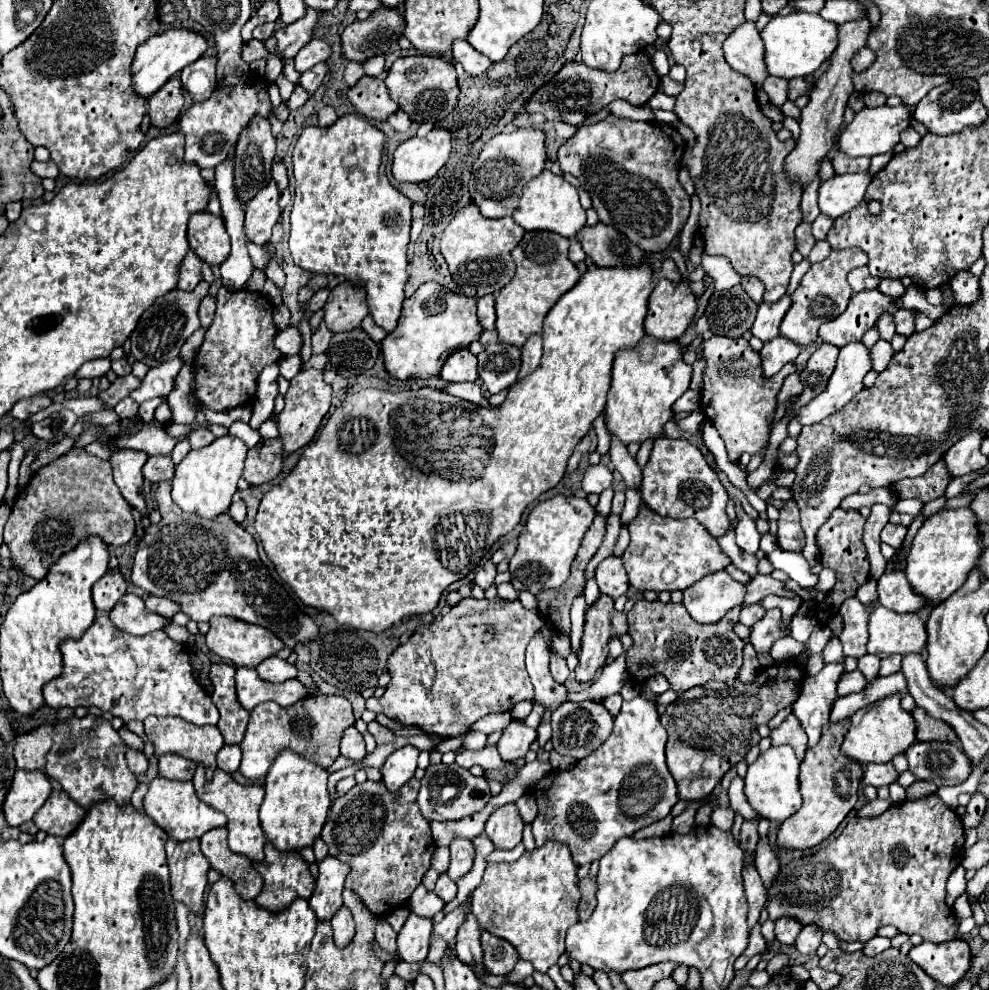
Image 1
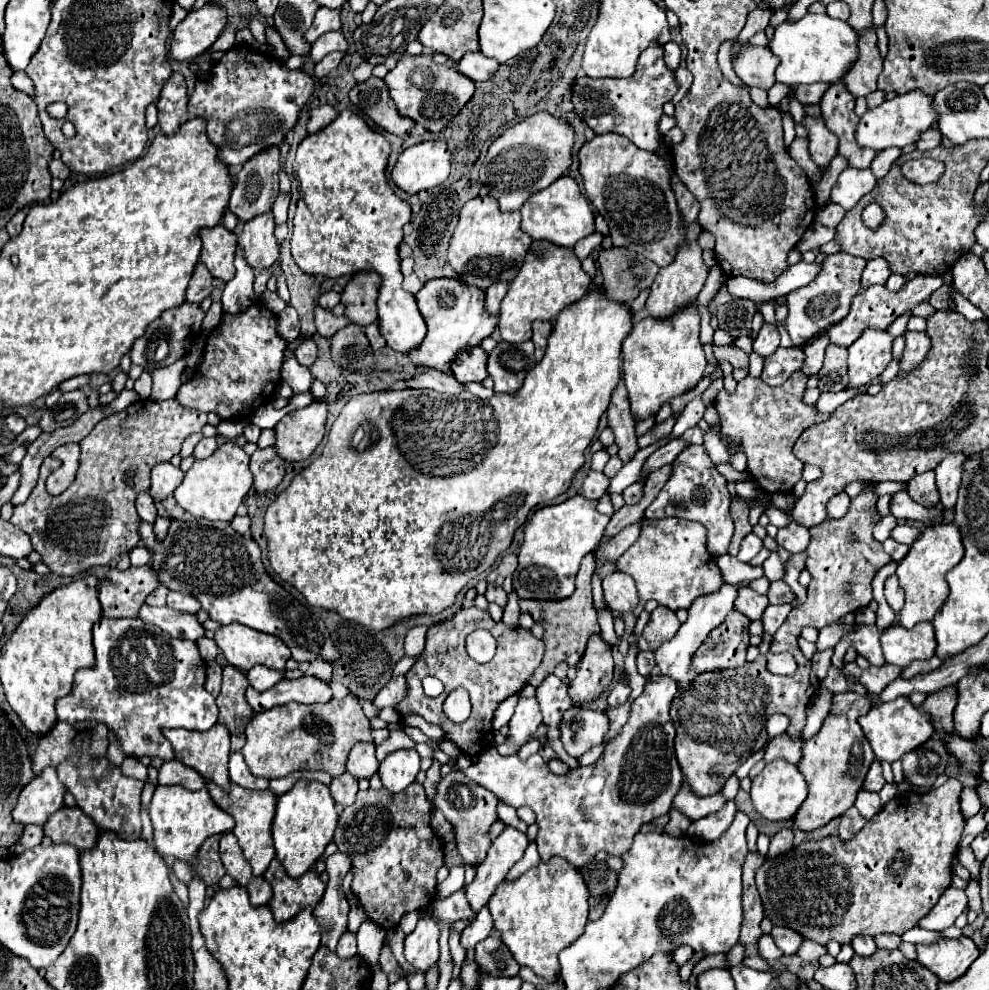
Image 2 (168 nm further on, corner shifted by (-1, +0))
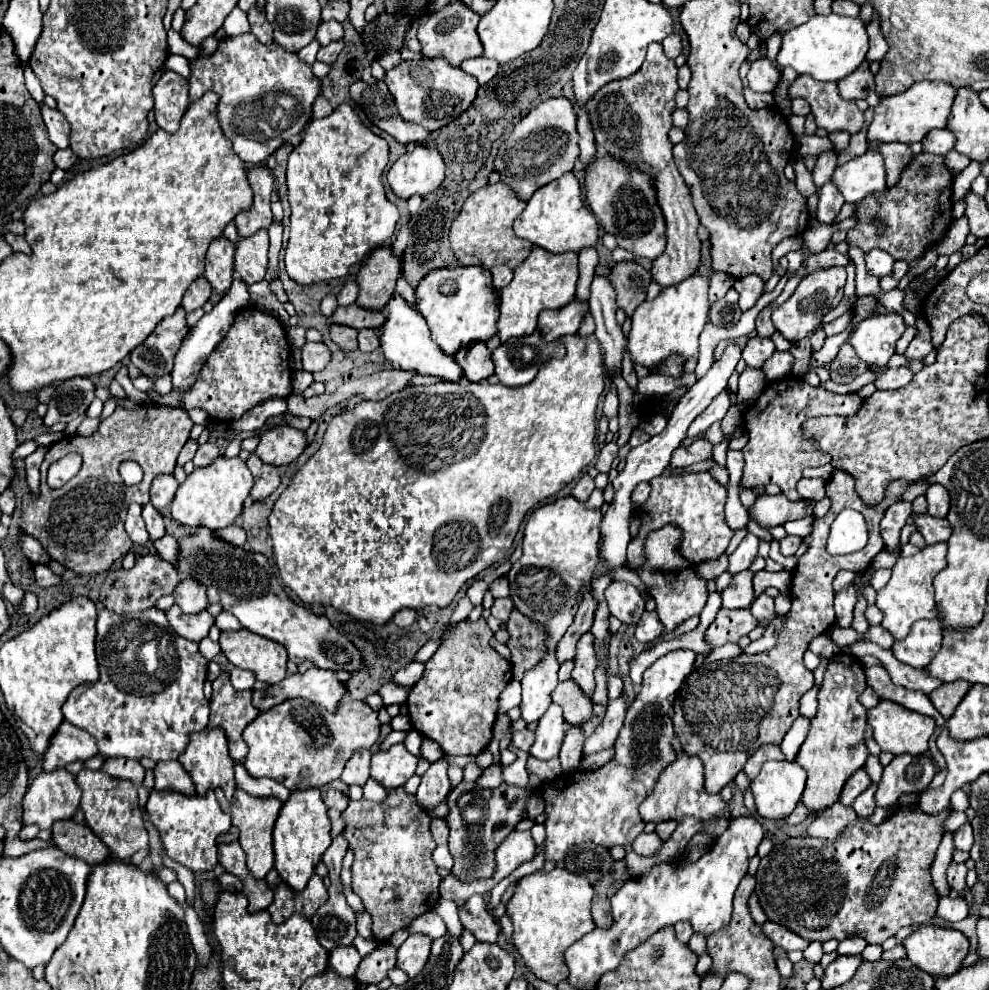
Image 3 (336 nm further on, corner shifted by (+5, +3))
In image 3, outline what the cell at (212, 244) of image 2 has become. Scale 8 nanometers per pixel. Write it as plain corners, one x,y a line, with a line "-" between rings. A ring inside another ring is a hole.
219,236
219,240
213,240
209,244
203,276
219,294
227,292
233,282
233,252
235,244
229,242
225,236

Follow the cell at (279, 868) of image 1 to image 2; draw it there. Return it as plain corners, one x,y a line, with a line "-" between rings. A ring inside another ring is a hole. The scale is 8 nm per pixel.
273,859
263,877
273,887
273,899
269,903
269,909
273,911
277,923
289,921
305,907
315,907
325,893
325,883
315,871
307,871
303,877
291,879
279,859

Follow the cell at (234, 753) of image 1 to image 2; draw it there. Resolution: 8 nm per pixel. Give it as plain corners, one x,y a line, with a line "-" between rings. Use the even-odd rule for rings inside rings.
231,753
229,757
229,775
231,775
231,781
245,787
245,789
259,789
259,791
265,791
269,789
269,781
267,779
257,779
249,767
245,765
245,759
241,753

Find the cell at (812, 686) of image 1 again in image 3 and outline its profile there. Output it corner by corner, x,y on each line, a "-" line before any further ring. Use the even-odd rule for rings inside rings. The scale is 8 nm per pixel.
853,586
845,588
843,592
839,592
835,596
835,614
837,614
835,626
837,628
849,628
851,626
855,602
857,602
857,598
855,598
855,588

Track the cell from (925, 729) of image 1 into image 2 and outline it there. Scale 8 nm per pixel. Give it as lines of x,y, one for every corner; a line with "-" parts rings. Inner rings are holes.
957,685
943,687
931,695
927,695
925,703
921,705
933,719
941,721
945,731
953,731
953,709
957,705

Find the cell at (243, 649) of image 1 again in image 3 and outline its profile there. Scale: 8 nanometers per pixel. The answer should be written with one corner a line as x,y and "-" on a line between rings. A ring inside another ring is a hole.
241,628
237,632
221,632
219,644
233,666
255,672
257,680
277,684
285,678
287,650
275,640
263,640
263,636

